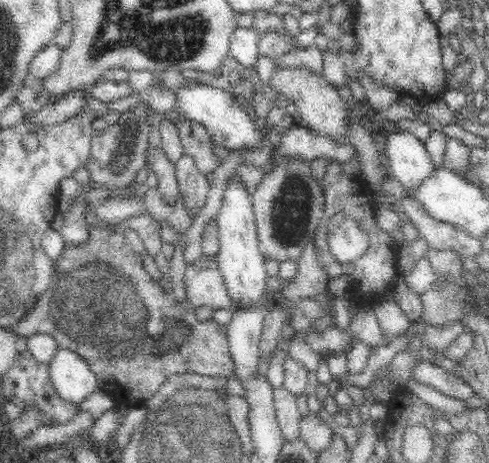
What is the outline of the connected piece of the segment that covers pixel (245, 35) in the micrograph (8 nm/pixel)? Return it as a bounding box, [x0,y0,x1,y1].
[229,26,259,70]

